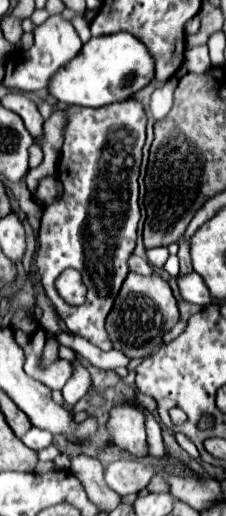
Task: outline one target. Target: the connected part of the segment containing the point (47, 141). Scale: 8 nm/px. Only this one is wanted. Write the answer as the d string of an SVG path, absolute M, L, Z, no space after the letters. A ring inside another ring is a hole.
M54 112L46 122L44 122L44 134L42 134L42 142L40 142L40 148L44 150L44 162L30 170L26 174L26 184L30 188L30 192L34 194L36 192L36 186L38 182L44 178L44 176L50 176L56 172L56 160L58 160L58 152L62 148L62 128L64 128L64 114L62 112Z

